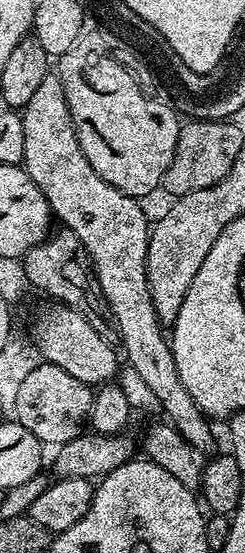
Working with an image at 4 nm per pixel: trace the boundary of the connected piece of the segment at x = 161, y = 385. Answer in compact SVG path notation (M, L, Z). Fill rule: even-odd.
M47 73L32 100L21 107L22 123L24 124L24 156L22 162L28 176L44 192L46 203L50 205L53 217L62 221L65 229L71 230L84 244L94 265L94 275L98 277L98 289L104 299L105 309L112 319L113 325L118 330L118 338L122 341L121 353L130 361L134 374L150 389L152 397L158 401L158 406L167 414L170 425L193 448L206 446L213 440L214 434L210 431L211 419L203 414L202 410L188 396L188 388L180 380L180 372L176 372L176 360L170 351L167 335L162 335L163 323L156 316L156 308L152 308L152 296L148 292L148 276L146 275L146 253L150 239L151 223L146 222L146 214L142 211L143 203L139 199L121 194L112 184L100 180L96 172L92 172L92 164L88 164L88 156L80 152L80 144L76 140L76 132L72 124L72 116L68 112L68 100L64 96L64 84L59 80L57 73Z

